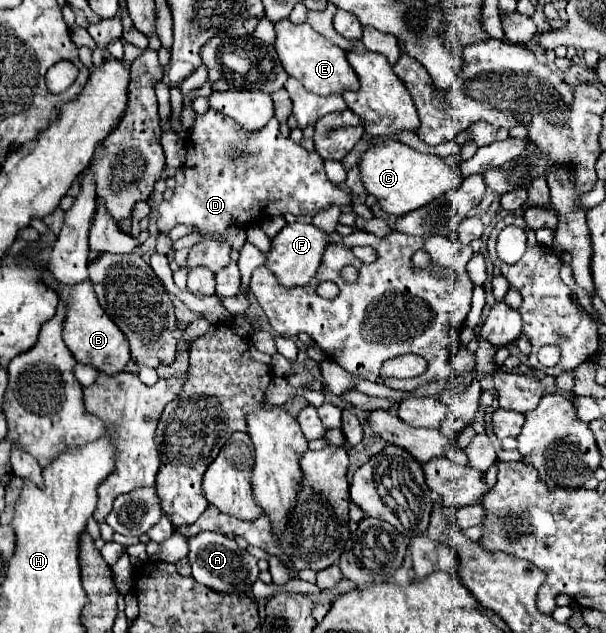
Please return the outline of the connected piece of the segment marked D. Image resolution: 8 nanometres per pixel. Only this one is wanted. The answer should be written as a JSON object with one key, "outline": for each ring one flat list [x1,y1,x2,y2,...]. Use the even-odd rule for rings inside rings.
{"outline":[[208,108,204,114,194,116,184,146,184,184,176,186,174,196,162,200,156,212,160,232,170,232,174,226,186,224,204,236,202,242,190,248,188,266,210,266,212,272,226,266,232,246,224,238,224,232,232,226,244,228,286,212,302,216,332,204,348,206,352,202,346,190,328,180,324,160,316,152,308,152,280,134,276,118,268,126,248,132,232,118]]}

